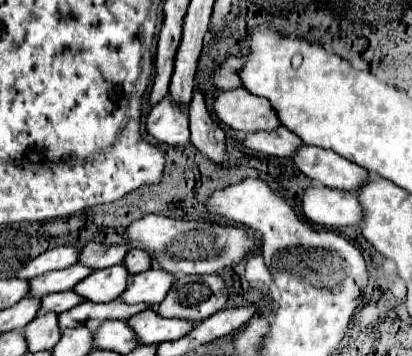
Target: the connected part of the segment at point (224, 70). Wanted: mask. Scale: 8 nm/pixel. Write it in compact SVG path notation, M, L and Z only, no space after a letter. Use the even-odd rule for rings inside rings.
M230 57L222 67L220 67L220 75L214 79L216 87L218 89L236 89L236 87L242 87L240 83L240 67L244 65L244 59L242 57Z

